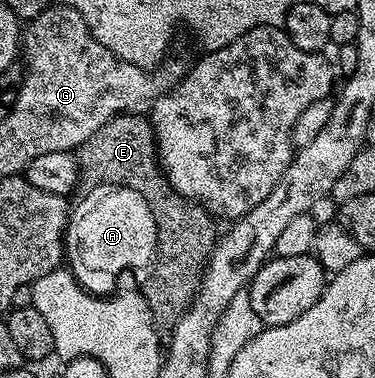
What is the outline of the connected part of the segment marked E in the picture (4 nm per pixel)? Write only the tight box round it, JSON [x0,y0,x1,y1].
[79,113,219,329]

